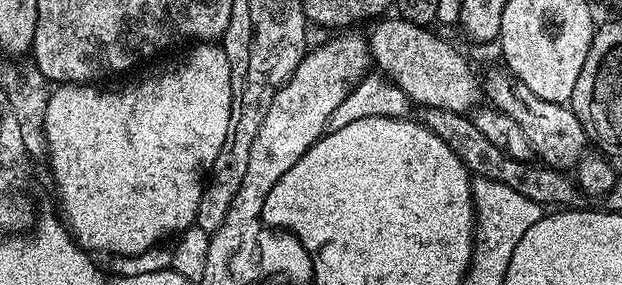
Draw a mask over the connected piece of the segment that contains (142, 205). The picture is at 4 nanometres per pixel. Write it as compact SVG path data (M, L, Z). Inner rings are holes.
M200 42L195 46L197 48L189 54L185 64L176 64L173 68L158 73L157 76L148 76L141 84L124 84L121 88L96 88L100 86L89 82L62 84L51 89L44 119L44 133L48 143L47 159L52 160L52 176L56 179L56 196L60 199L61 210L59 211L62 213L63 223L81 248L91 250L93 253L108 252L107 254L112 256L142 254L164 242L167 236L175 237L195 225L206 177L214 166L214 158L218 158L218 150L221 150L222 144L226 142L226 132L229 129L230 112L234 101L231 68L221 45L216 42Z

